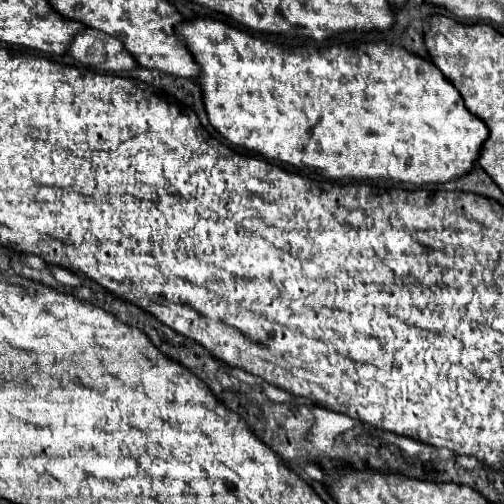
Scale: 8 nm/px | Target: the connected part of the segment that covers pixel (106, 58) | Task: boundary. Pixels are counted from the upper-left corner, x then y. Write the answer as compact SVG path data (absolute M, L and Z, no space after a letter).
M86 28L76 36L68 54L92 70L104 70L110 74L140 68L118 38L110 38L108 34L92 28Z

